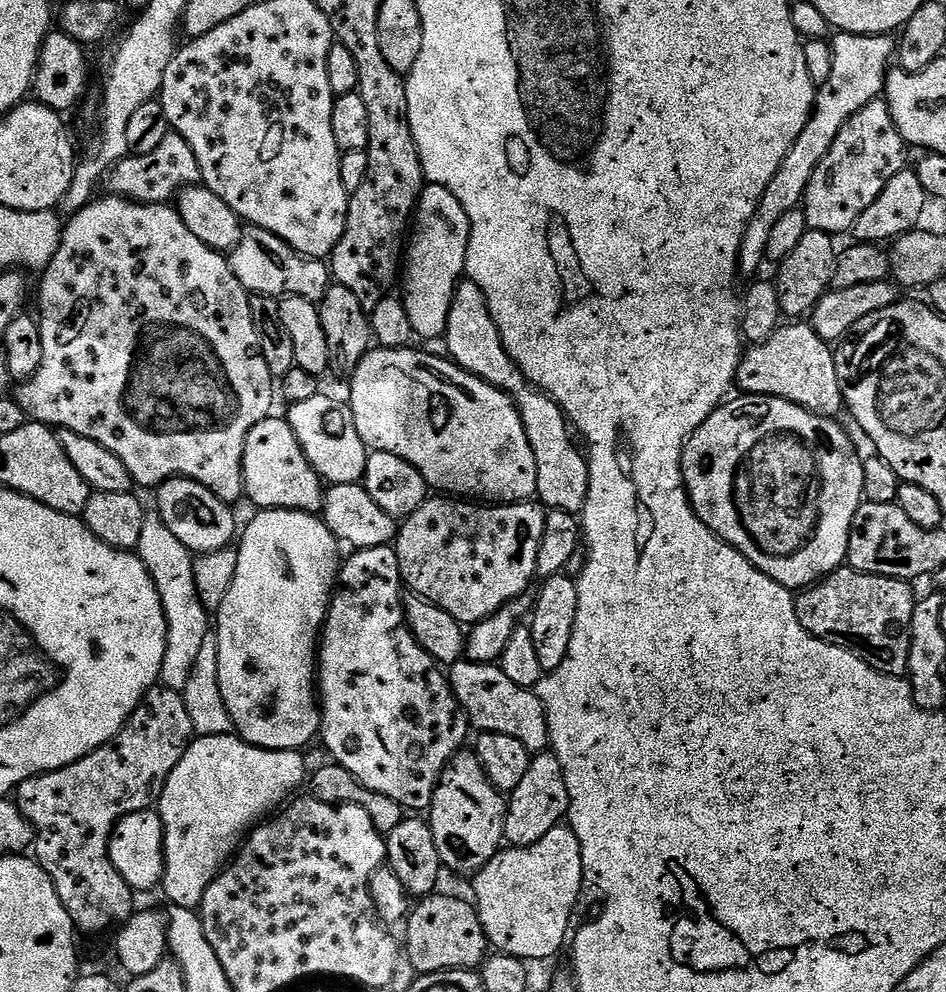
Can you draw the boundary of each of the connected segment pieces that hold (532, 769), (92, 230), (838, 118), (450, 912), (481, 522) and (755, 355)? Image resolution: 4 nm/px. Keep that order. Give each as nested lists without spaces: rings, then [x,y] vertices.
[[[545,750],[532,756],[530,766],[510,793],[504,814],[504,839],[511,847],[528,848],[534,842],[546,838],[550,830],[561,827],[568,814],[568,791],[562,762],[551,751]]]
[[[107,195],[93,199],[82,210],[67,217],[58,254],[54,254],[39,277],[38,319],[42,334],[42,366],[38,366],[36,373],[15,389],[14,399],[18,406],[22,406],[29,421],[47,424],[53,430],[74,430],[74,434],[82,434],[82,438],[94,438],[94,442],[118,454],[118,458],[122,458],[122,466],[130,470],[133,485],[140,487],[141,484],[152,490],[173,476],[184,476],[187,480],[206,486],[206,490],[214,493],[222,503],[236,506],[239,500],[245,499],[242,454],[246,438],[250,430],[258,426],[258,422],[268,419],[273,411],[272,392],[274,396],[274,377],[266,366],[254,318],[250,314],[250,294],[242,286],[242,282],[234,278],[234,270],[228,265],[227,259],[206,246],[206,242],[194,238],[190,230],[186,230],[186,222],[182,222],[175,207],[168,204],[139,204],[136,200],[126,200],[123,196]]]
[[[840,32],[833,39],[831,37],[833,66],[830,78],[819,85],[812,117],[806,122],[802,134],[798,134],[798,142],[794,142],[786,158],[782,158],[778,174],[770,178],[770,186],[766,186],[758,202],[758,210],[754,210],[754,218],[750,218],[746,226],[740,253],[736,256],[736,267],[741,277],[756,278],[761,275],[760,267],[768,260],[766,246],[770,243],[770,233],[785,214],[790,214],[790,210],[803,205],[804,195],[810,186],[810,178],[814,178],[818,162],[826,158],[826,150],[830,150],[834,138],[838,138],[838,130],[842,130],[842,126],[846,126],[846,122],[851,116],[858,114],[862,106],[877,99],[885,91],[890,65],[894,60],[892,39],[893,37],[888,34],[855,36],[853,32]]]
[[[433,894],[425,896],[420,904],[411,909],[407,917],[408,924],[408,948],[406,944],[406,960],[412,963],[413,973],[427,974],[429,972],[455,972],[457,970],[476,970],[483,965],[490,952],[488,936],[480,921],[480,915],[471,903],[459,900],[456,896],[440,896]]]
[[[436,498],[440,500],[425,499],[422,506],[418,506],[418,510],[414,510],[399,525],[394,541],[396,557],[398,558],[398,566],[400,567],[400,578],[405,585],[415,595],[428,600],[434,606],[438,606],[442,610],[446,610],[446,614],[450,614],[461,626],[471,626],[479,624],[481,620],[485,620],[488,616],[492,616],[502,606],[506,606],[512,600],[519,600],[525,595],[524,591],[531,586],[532,580],[536,576],[536,563],[538,562],[538,550],[542,542],[542,530],[544,529],[545,509],[536,502],[521,502],[518,504],[497,504],[495,506],[485,506],[480,502],[469,502],[464,498]]]
[[[785,323],[769,340],[751,345],[741,355],[740,365],[736,371],[736,384],[740,388],[739,391],[750,396],[773,396],[789,400],[819,416],[839,417],[839,412],[843,413],[846,408],[844,403],[845,385],[836,369],[836,352],[828,348],[831,348],[829,341],[818,335],[813,330],[811,323]]]

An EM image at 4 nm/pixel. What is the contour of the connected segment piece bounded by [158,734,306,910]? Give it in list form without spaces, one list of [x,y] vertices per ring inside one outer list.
[[[236,734],[193,739],[178,766],[174,766],[158,801],[158,811],[164,823],[162,892],[172,899],[171,903],[178,908],[199,909],[206,890],[236,855],[248,833],[269,814],[275,813],[305,780],[306,760],[299,751],[275,752],[269,748],[256,748],[245,744]]]

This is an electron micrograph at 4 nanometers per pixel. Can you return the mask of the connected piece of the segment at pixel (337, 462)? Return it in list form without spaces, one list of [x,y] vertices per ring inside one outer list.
[[[321,394],[291,405],[287,410],[286,419],[294,430],[294,438],[298,438],[310,466],[314,466],[321,481],[329,485],[359,484],[363,481],[370,449],[362,442],[345,401],[343,404],[332,396]]]

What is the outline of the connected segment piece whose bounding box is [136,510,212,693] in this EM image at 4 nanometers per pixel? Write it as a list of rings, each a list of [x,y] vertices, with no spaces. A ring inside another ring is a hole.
[[[154,510],[147,511],[144,515],[136,553],[147,567],[147,572],[155,580],[166,614],[168,644],[166,656],[163,658],[162,670],[160,671],[161,685],[182,693],[204,638],[212,628],[209,611],[205,609],[199,596],[197,596],[194,570],[195,557],[171,533],[170,528],[162,522],[160,514]]]

